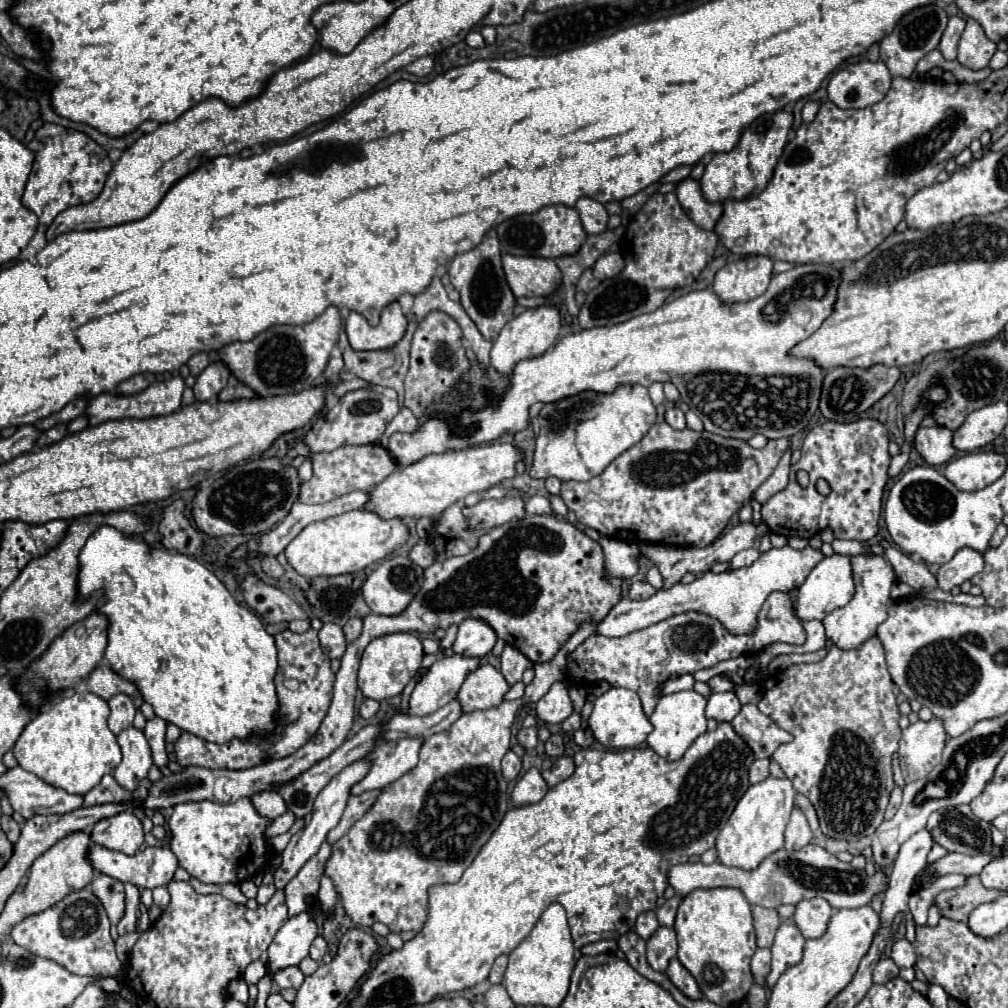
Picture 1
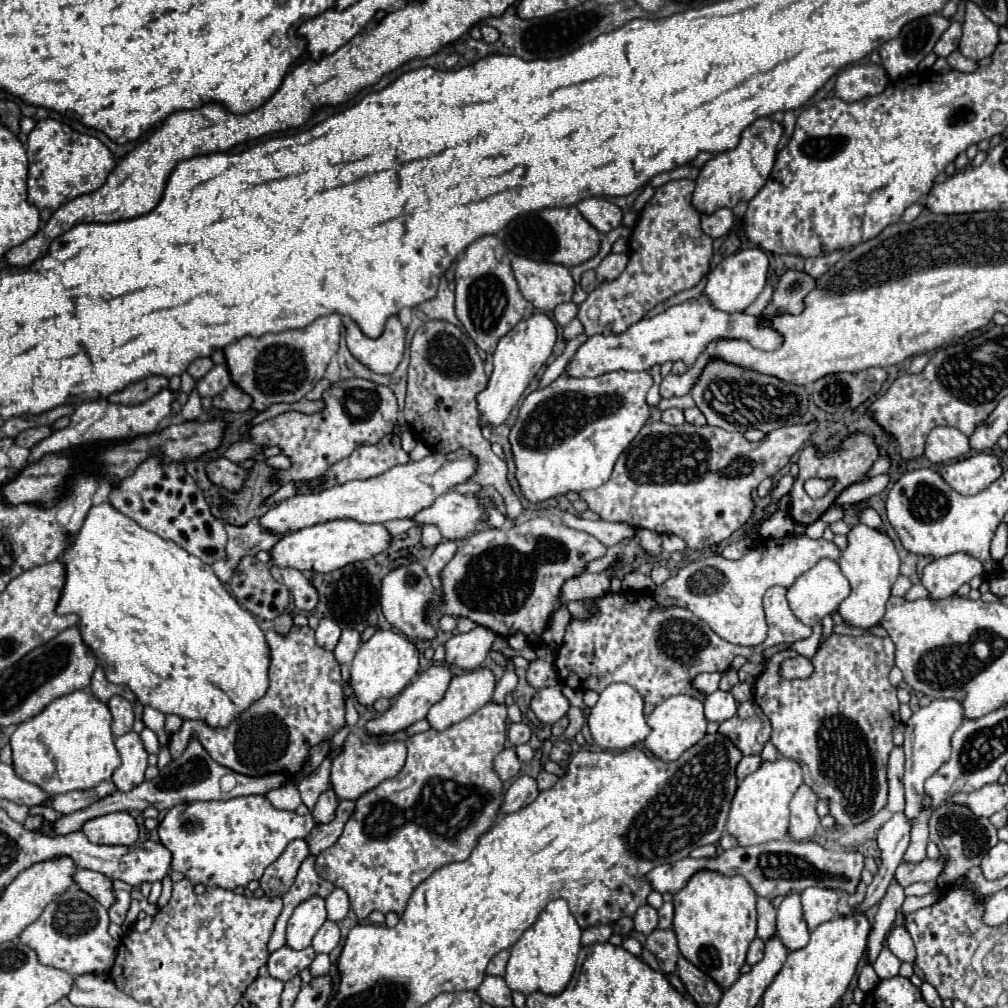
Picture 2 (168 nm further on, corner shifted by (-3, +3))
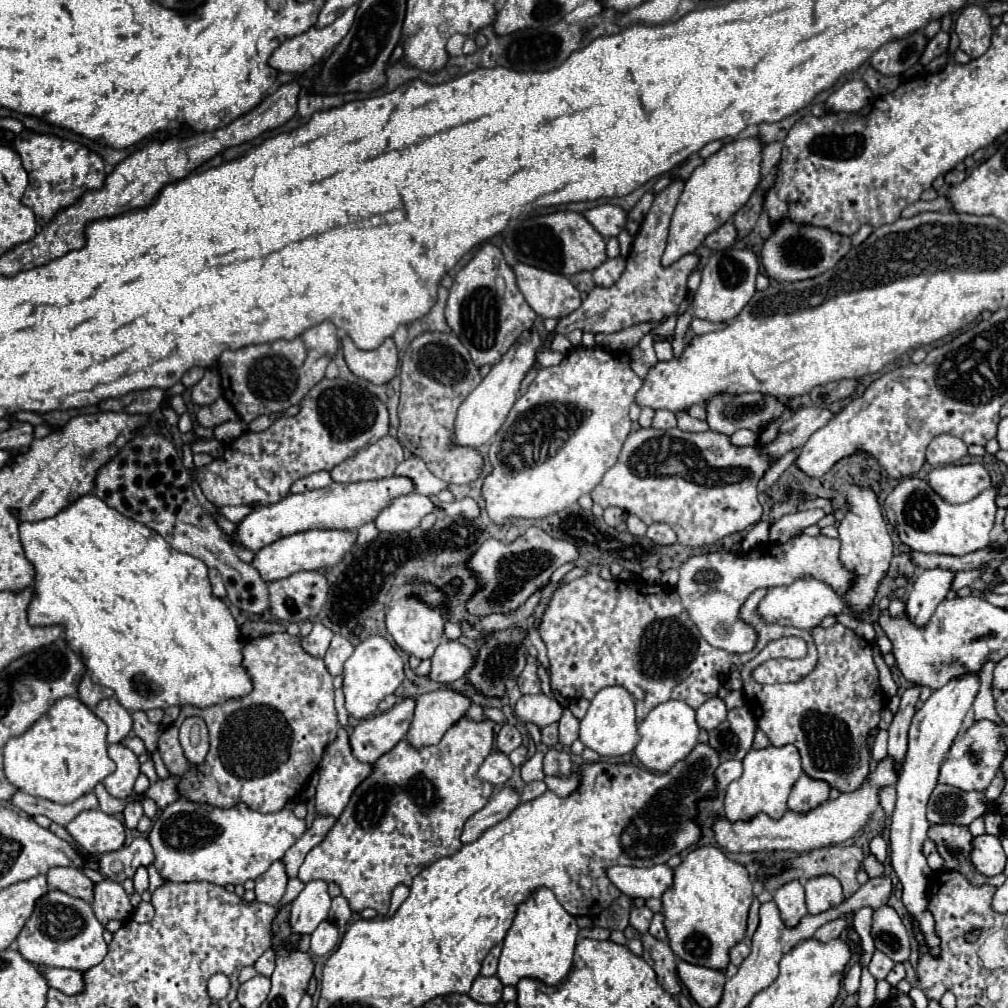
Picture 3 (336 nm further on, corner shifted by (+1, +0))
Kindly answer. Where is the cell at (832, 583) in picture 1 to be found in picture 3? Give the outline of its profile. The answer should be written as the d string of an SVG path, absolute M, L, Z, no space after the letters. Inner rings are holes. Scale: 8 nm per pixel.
M799 578L789 586L777 586L771 588L767 592L767 596L761 600L759 604L759 614L773 624L781 624L781 626L795 626L795 628L803 628L803 630L813 630L815 626L819 626L819 622L829 616L829 614L839 614L843 610L843 600L841 596L837 596L837 592L817 580L817 578Z

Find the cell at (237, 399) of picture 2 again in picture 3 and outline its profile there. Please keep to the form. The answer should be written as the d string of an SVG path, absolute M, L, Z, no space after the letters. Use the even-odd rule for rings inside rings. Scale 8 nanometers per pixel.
M219 398L215 400L215 404L209 404L209 406L203 406L199 412L197 412L197 420L201 426L209 426L209 428L215 428L223 422L229 422L229 420L237 420L237 412L233 410L233 406L225 400L225 398Z

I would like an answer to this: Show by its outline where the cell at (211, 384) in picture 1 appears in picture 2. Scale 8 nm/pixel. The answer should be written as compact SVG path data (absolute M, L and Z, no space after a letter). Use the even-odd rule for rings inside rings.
M215 365L201 381L197 381L197 391L201 397L215 397L231 383L227 365Z

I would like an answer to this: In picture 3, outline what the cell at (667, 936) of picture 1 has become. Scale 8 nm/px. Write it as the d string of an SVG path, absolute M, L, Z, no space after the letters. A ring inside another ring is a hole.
M649 932L643 934L641 942L643 942L643 960L647 960L647 964L651 964L651 968L655 970L659 984L673 996L679 994L681 986L679 986L677 968L675 968L675 954L669 942L657 940Z

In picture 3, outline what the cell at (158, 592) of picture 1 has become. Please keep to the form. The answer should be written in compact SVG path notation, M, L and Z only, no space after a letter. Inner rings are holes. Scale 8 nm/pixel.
M87 494L81 496L79 500L75 500L69 508L65 508L63 512L59 512L55 518L47 518L41 522L23 522L19 526L21 532L21 544L25 548L25 556L29 558L29 562L35 566L35 580L33 580L33 600L29 604L29 624L31 626L49 626L49 624L63 624L65 626L65 634L67 634L67 642L71 646L71 650L77 650L77 654L81 656L81 660L85 662L87 670L91 672L91 678L95 680L95 684L107 686L111 690L115 690L117 700L129 710L151 710L151 708L169 708L169 706L197 706L197 708L209 708L215 704L223 704L227 700L235 700L235 698L243 698L253 690L253 682L251 676L247 672L247 668L243 666L243 640L241 640L241 630L231 614L231 610L227 608L227 604L221 598L215 598L211 592L211 584L209 584L209 576L207 576L207 566L183 552L177 552L175 548L171 548L165 538L161 538L155 530L119 514L117 510L109 508L101 498L97 498L95 494Z

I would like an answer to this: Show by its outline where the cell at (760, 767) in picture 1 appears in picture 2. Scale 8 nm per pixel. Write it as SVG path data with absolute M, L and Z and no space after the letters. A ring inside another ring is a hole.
M751 755L751 757L743 757L743 759L739 761L737 769L735 769L737 781L745 779L747 775L751 775L755 769L759 769L759 765L761 765L761 757L757 757L757 755Z

